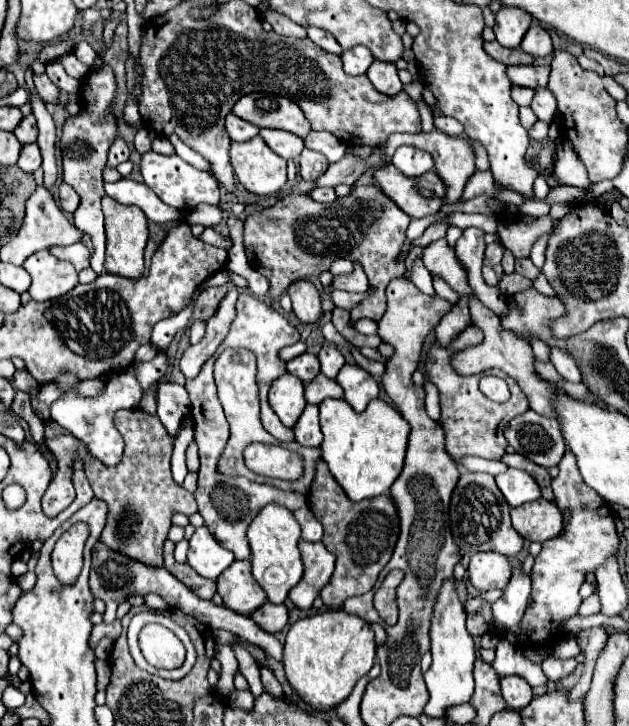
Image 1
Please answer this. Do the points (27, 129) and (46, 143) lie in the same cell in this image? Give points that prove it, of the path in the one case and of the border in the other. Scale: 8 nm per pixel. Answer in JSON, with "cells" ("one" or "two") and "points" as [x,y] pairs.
{"cells":"two","points":[[32,114],[36,117],[38,127],[38,137],[35,142]]}

